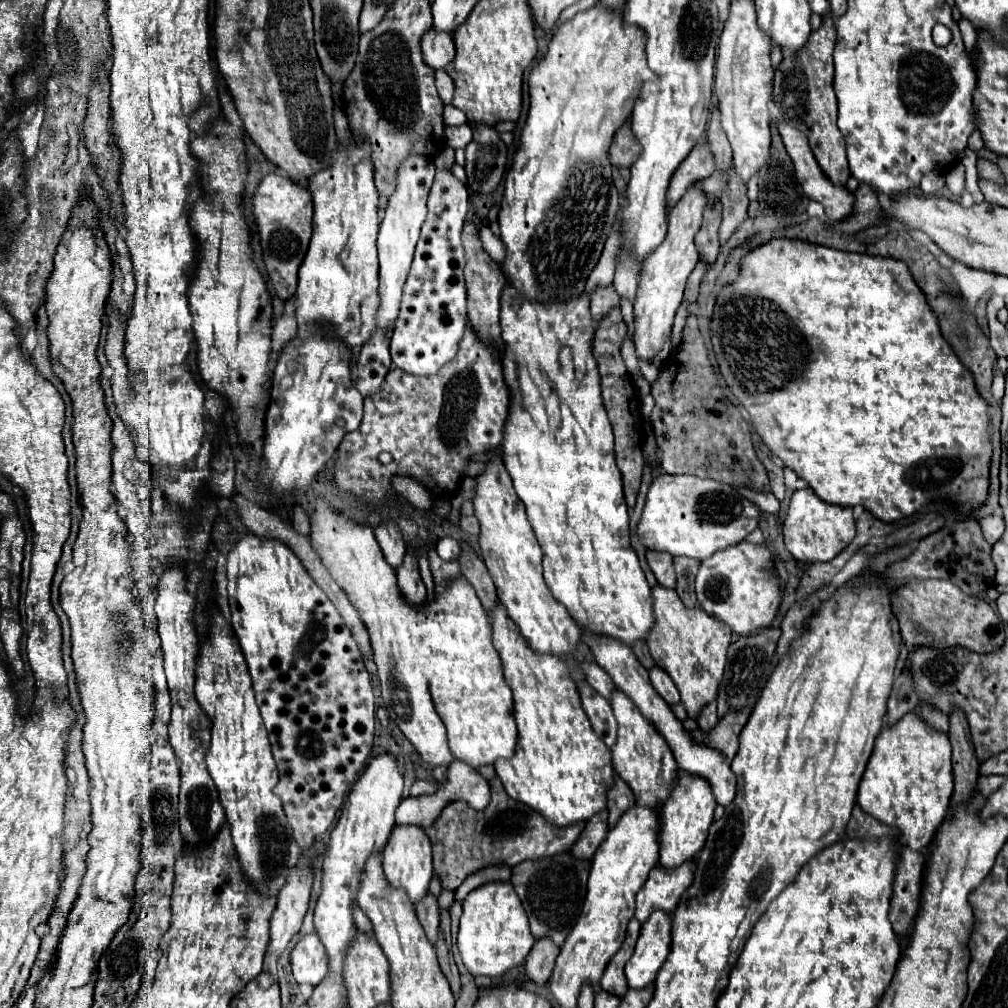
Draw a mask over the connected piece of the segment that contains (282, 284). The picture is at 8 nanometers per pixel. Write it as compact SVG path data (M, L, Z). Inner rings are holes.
M274 172L264 176L254 196L254 214L260 230L260 244L264 264L272 282L274 292L288 300L296 292L298 284L298 268L308 250L308 242L312 236L312 198L308 188L300 186L284 172Z

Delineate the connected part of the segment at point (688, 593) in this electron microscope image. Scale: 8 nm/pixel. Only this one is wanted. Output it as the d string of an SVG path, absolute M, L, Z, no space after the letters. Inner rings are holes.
M676 556L674 570L676 570L676 592L686 608L696 608L696 594L694 594L694 578L698 574L700 562L696 558Z

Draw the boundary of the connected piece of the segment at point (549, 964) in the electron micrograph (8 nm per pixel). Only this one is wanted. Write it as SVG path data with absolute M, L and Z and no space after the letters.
M540 938L534 942L530 954L526 956L526 972L536 984L548 982L558 954L560 954L560 948L554 946L550 938Z

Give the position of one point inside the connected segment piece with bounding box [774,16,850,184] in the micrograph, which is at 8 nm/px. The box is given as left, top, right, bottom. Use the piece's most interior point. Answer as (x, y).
(803, 92)

